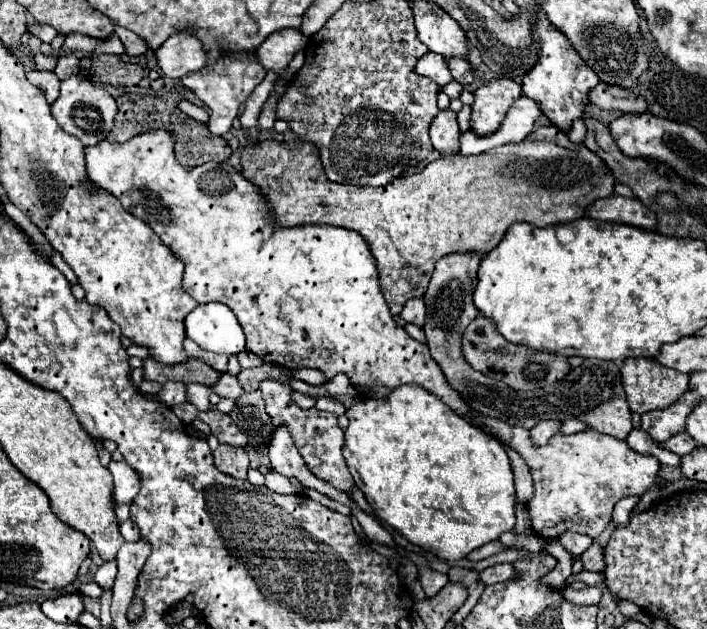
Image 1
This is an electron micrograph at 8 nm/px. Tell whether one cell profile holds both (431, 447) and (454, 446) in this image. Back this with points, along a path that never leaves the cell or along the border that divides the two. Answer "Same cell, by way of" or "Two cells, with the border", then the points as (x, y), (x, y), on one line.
Same cell, by way of (443, 448)

